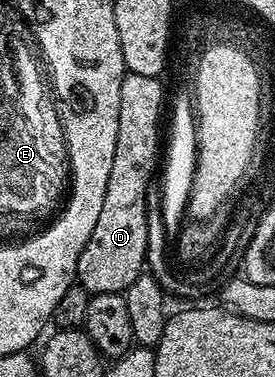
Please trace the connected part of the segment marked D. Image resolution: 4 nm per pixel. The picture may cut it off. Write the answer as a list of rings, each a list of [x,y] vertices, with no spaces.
[[[141,73],[124,74],[121,81],[121,109],[113,170],[109,173],[109,185],[105,185],[105,201],[101,205],[97,225],[93,225],[93,233],[89,233],[85,249],[81,249],[75,270],[78,286],[84,287],[90,296],[127,291],[148,266],[146,193],[156,178],[157,164],[161,159],[159,126],[164,126],[165,115],[158,111],[158,107],[160,99],[165,96],[163,82],[162,78],[141,77]]]

